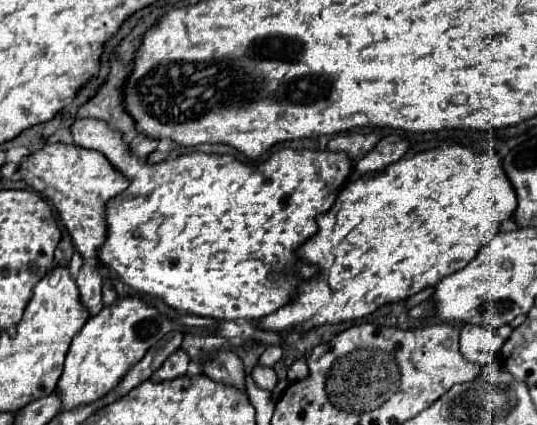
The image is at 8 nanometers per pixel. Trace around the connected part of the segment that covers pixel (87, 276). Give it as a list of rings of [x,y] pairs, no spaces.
[[[54,143],[44,147],[40,153],[30,155],[20,165],[20,175],[22,179],[40,195],[50,199],[54,207],[60,213],[62,223],[66,225],[72,243],[76,251],[82,255],[84,263],[78,273],[78,289],[80,289],[80,299],[84,307],[90,311],[90,315],[96,315],[104,303],[102,303],[102,263],[98,259],[98,249],[106,241],[106,203],[120,195],[130,181],[100,153],[100,151],[90,151],[82,149],[76,145],[64,145],[64,143]]]

